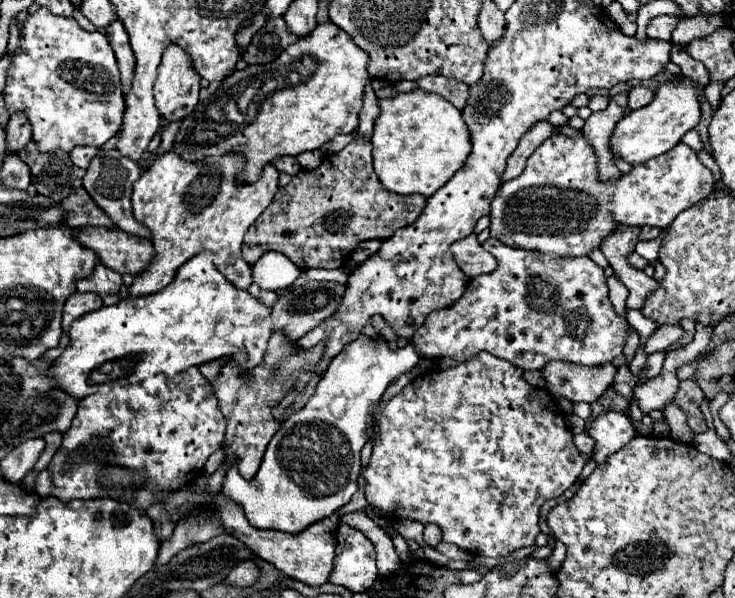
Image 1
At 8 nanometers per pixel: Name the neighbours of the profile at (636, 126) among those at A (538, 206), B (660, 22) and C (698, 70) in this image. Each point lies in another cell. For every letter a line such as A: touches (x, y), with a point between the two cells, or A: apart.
A: touches (657, 156)
B: apart
C: touches (694, 80)

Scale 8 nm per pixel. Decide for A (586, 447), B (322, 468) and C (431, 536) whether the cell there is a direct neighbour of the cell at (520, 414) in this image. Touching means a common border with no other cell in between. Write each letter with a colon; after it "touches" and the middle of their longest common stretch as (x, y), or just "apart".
A: touches (576, 448)
B: touches (372, 420)
C: touches (438, 527)

